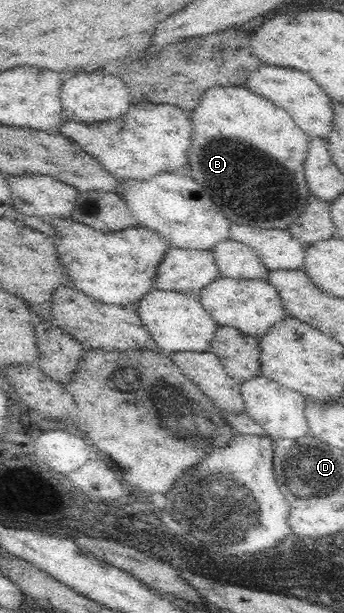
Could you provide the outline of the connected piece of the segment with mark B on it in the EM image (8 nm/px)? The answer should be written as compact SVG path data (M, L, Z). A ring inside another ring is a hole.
M214 87L206 91L192 117L194 135L190 155L192 177L208 189L212 201L232 223L258 229L288 230L302 215L311 197L304 175L304 161L311 137L280 107L246 87Z

